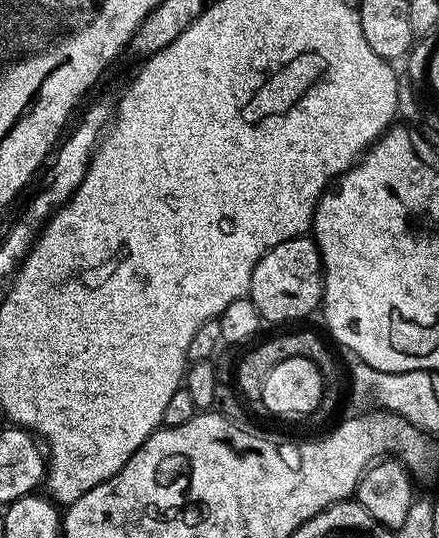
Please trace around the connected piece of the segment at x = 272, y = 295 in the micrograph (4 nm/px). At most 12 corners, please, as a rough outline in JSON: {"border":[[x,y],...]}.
{"border":[[285,240],[252,270],[249,300],[267,325],[322,303],[322,255]]}

